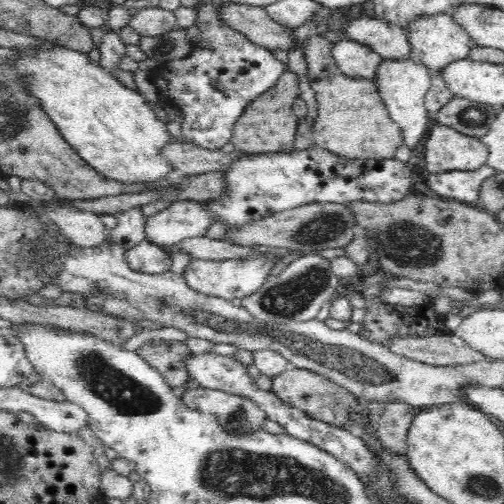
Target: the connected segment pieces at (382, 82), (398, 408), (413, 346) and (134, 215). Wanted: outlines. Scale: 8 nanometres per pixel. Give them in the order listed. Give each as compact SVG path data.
M412 58L384 61L378 66L374 80L378 92L388 109L392 120L401 128L403 144L414 149L416 144L428 132L429 116L425 105L425 96L431 87L432 70L417 64Z
M386 403L382 405L378 420L377 438L390 453L406 455L407 434L414 415L411 406L405 403Z
M457 335L406 336L392 338L383 344L394 354L431 364L432 366L456 366L481 360L495 361L464 343Z
M141 206L128 208L118 216L118 224L110 231L111 240L125 251L146 241L146 218Z

